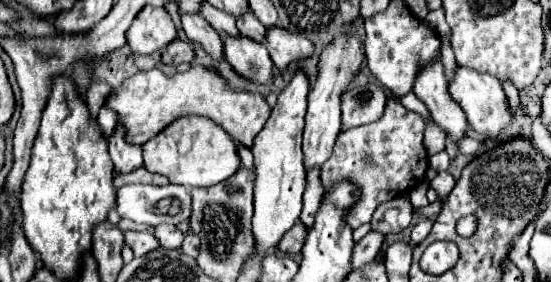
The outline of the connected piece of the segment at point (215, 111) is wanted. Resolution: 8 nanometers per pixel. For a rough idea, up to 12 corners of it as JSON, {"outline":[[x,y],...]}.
{"outline":[[205,66],[139,72],[105,104],[145,144],[205,116],[241,146],[271,116],[261,92]]}

